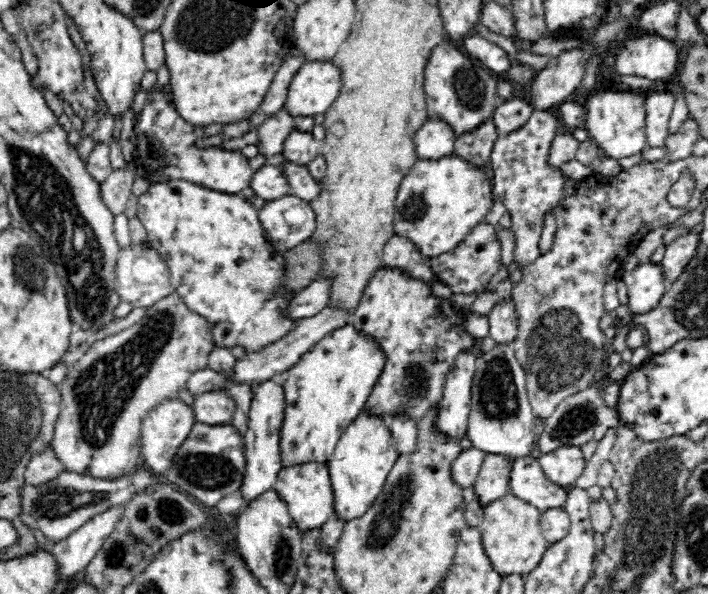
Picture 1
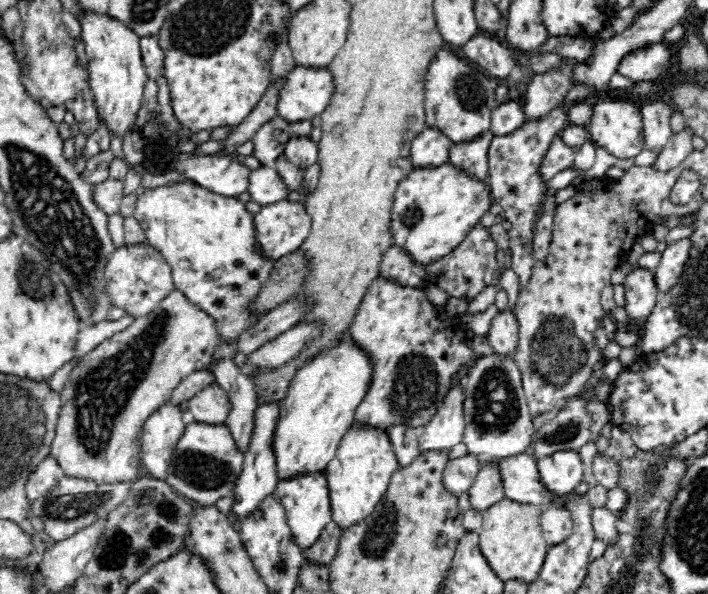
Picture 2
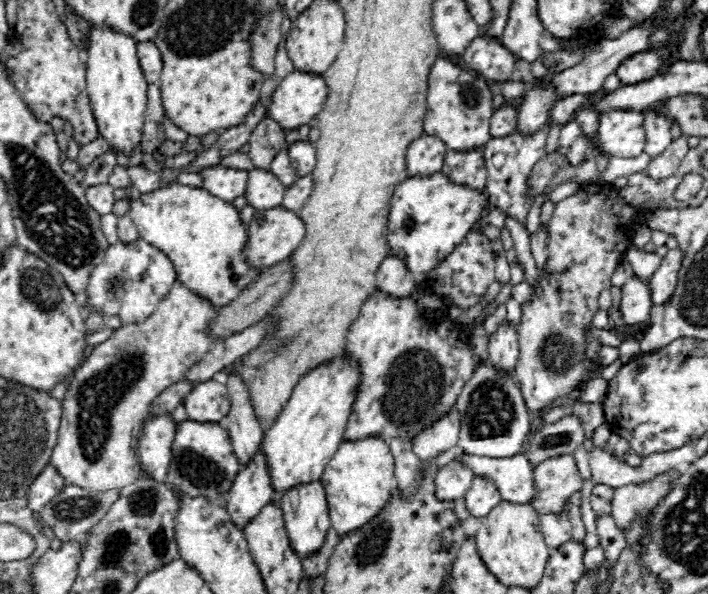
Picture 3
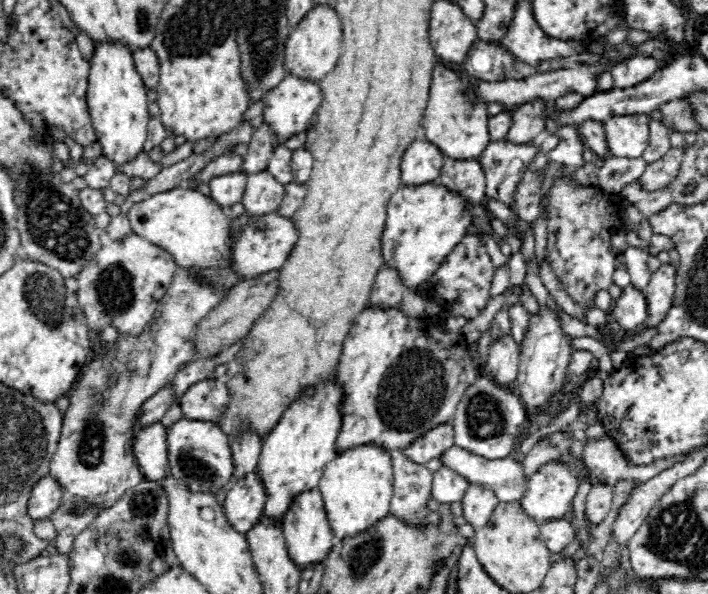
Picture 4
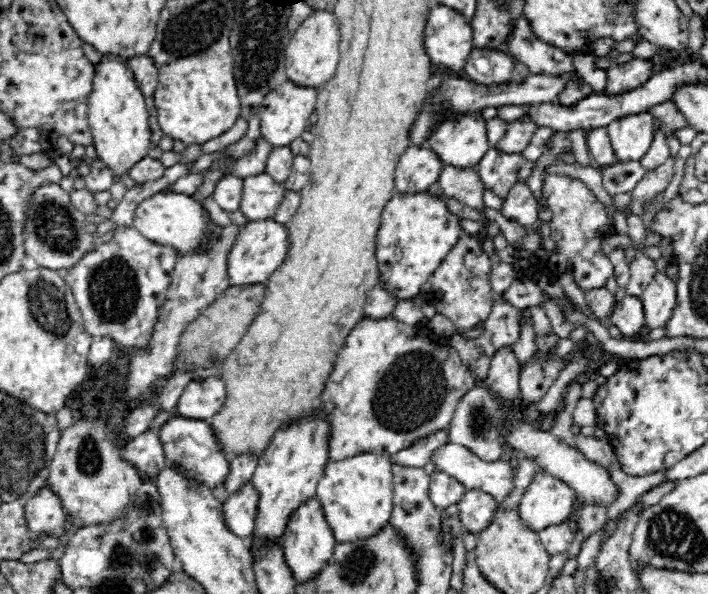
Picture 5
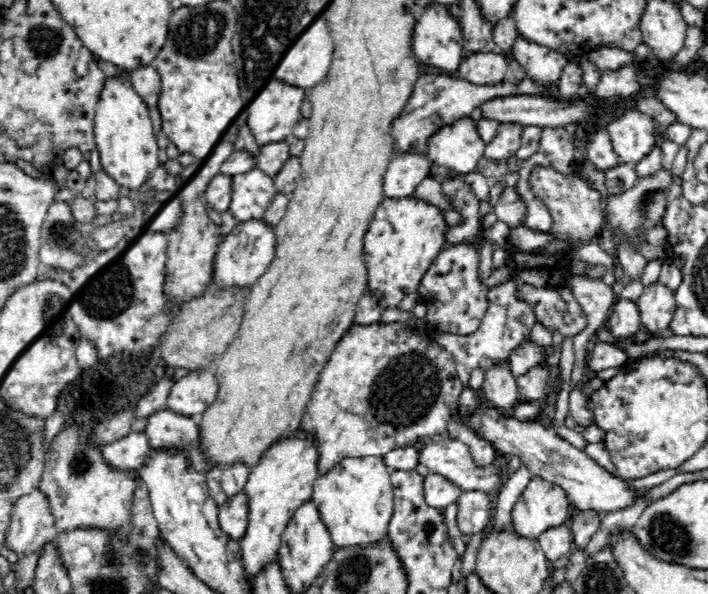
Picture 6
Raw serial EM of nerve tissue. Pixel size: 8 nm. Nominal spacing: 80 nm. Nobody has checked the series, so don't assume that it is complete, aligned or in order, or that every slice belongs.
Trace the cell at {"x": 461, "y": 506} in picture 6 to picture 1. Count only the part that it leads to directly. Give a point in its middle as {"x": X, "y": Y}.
{"x": 494, "y": 479}

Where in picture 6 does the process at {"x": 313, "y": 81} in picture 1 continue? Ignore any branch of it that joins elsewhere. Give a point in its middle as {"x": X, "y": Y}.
{"x": 274, "y": 112}

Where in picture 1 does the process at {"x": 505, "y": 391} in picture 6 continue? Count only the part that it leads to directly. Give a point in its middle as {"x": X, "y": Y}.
{"x": 503, "y": 321}

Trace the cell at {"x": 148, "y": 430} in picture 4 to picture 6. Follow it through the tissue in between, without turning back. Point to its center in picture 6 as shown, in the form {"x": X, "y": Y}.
{"x": 131, "y": 453}

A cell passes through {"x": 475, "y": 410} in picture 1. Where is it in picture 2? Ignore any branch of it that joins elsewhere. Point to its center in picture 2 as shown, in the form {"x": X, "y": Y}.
{"x": 498, "y": 424}

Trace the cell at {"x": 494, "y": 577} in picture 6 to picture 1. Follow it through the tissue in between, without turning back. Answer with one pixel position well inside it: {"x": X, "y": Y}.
{"x": 512, "y": 536}

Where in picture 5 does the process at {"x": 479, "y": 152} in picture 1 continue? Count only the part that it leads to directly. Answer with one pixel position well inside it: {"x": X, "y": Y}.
{"x": 464, "y": 184}

